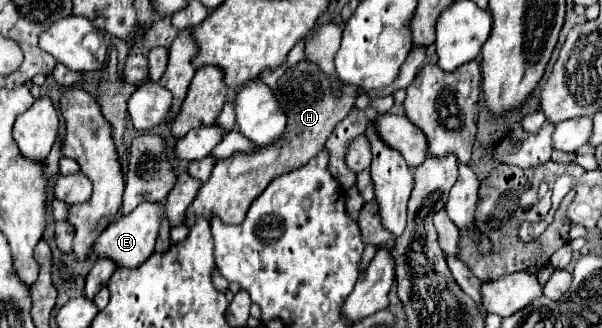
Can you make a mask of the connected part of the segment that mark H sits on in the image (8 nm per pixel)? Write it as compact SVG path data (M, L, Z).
M301 60L295 66L291 66L279 78L279 82L275 86L275 98L281 104L281 108L283 108L283 112L287 114L287 120L289 120L283 136L277 142L273 142L269 146L261 146L261 148L257 148L249 154L247 152L235 152L231 158L217 160L211 178L205 184L201 184L199 194L195 196L191 206L187 208L185 226L191 226L193 220L197 220L199 216L211 220L213 214L221 216L221 220L225 224L243 222L253 200L267 188L267 184L275 176L307 164L319 150L323 150L325 140L331 136L335 126L351 112L355 98L361 92L355 84L341 82L339 88L343 88L341 90L343 96L335 96L331 92L333 88L329 88L329 86L333 86L329 82L329 76L323 74L309 60Z

